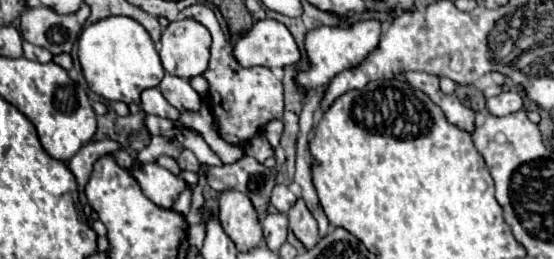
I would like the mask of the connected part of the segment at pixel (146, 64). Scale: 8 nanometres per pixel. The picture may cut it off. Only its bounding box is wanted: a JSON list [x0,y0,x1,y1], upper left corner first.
[78,18,164,104]

